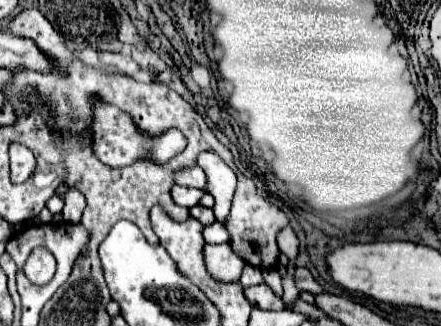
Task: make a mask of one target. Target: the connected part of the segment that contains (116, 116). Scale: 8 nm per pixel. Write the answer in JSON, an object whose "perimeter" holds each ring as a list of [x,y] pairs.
{"perimeter":[[[98,94],[90,96],[90,104],[92,104],[92,118],[88,124],[88,128],[92,130],[90,148],[94,150],[94,156],[100,162],[104,162],[106,166],[122,168],[122,166],[132,166],[138,160],[166,164],[168,160],[172,160],[176,154],[180,154],[186,148],[186,136],[176,128],[168,128],[160,136],[148,136],[134,124],[134,120],[128,112],[120,110],[114,104],[108,104],[102,96],[98,96]]]}

